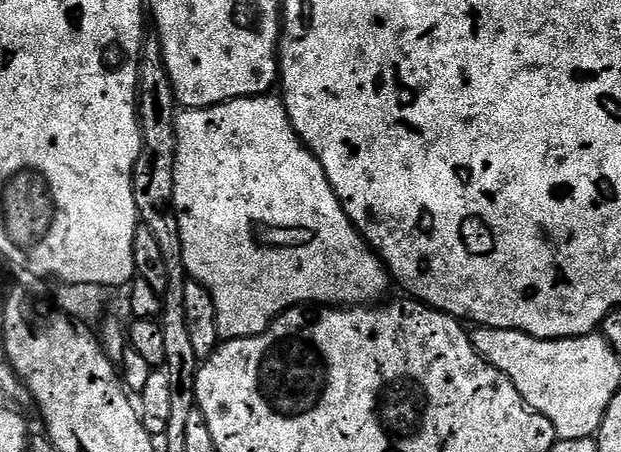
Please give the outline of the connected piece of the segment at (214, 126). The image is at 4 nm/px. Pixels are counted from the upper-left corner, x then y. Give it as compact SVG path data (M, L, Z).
M263 95L260 97L238 97L235 101L226 101L222 105L213 105L207 109L182 109L178 115L178 142L176 143L176 163L174 164L174 210L176 211L176 219L180 223L180 243L182 244L182 254L184 255L184 263L186 264L186 272L195 281L199 281L204 288L209 289L214 306L216 307L216 315L218 316L218 336L222 339L233 339L236 337L251 337L252 335L260 335L269 325L287 309L295 307L306 307L315 301L318 307L353 307L355 305L368 305L377 302L386 293L386 288L392 285L392 278L385 265L382 264L381 257L371 249L369 243L364 240L358 228L350 222L348 215L344 211L344 207L340 203L340 199L336 195L336 191L332 187L332 183L328 183L328 175L324 175L324 167L314 158L314 154L303 145L298 133L294 130L290 122L290 116L286 110L286 104L283 103L281 96Z

